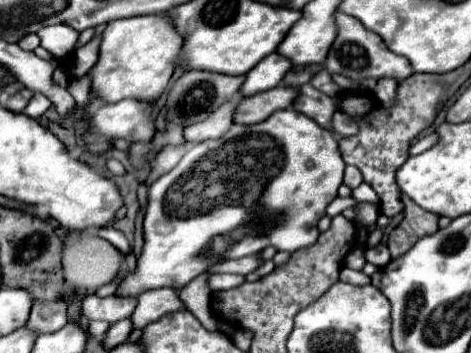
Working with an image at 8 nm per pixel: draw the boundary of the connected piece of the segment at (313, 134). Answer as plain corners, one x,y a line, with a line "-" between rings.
280,109
280,111
274,111
266,121
262,123
256,123
256,125
232,125
220,139
214,139
214,141
202,141
198,145
192,145
186,155
182,157
182,161
166,175
162,175
160,179
156,179
150,187
148,187
148,209
146,209
146,217
144,217
144,245
142,245
142,251
136,259
136,269
134,273
128,273
122,283
118,285
116,289
116,297
140,297
142,293
146,291
152,291
152,289
162,289
162,287
168,287
168,289
174,289
174,291
180,291
186,283
190,283
194,277
198,277
200,273
208,271
216,259
208,259
204,257
204,251
210,249
210,243
214,237
224,237
228,239
228,249
224,253
226,259
242,259
242,257
248,257
248,255
256,255
260,253
262,249
266,247
274,247
276,251
286,251
286,253
292,253
296,249
302,249
302,247
310,247
316,239
318,239
318,221
326,215
326,207
328,203
336,197
338,193
338,187
342,185
342,177
344,177
344,159
340,155
340,149
338,149
338,141
334,137
334,133
330,133
328,129
320,127
316,121
310,121
308,117
304,117
302,113
294,111
294,109

